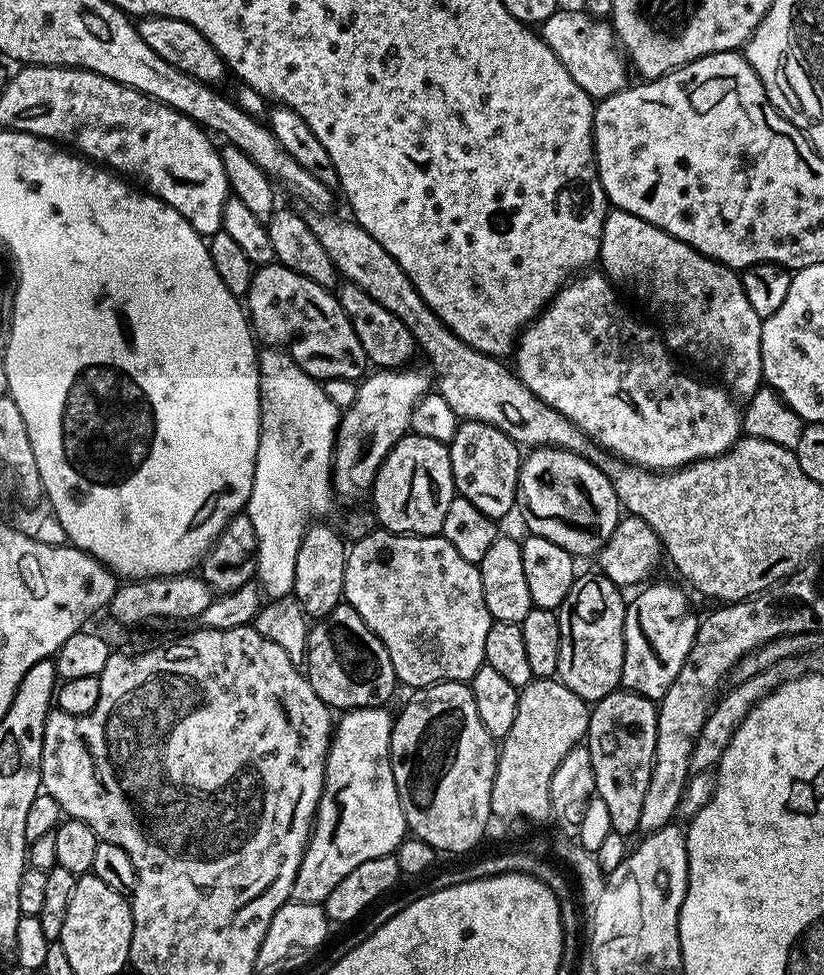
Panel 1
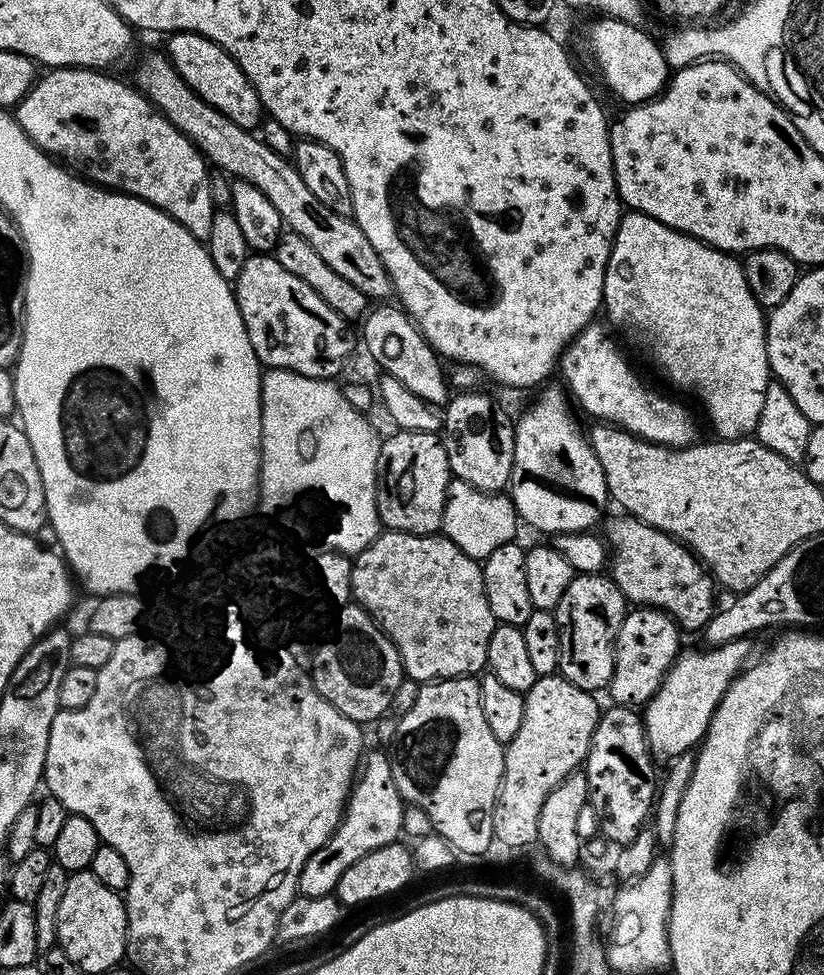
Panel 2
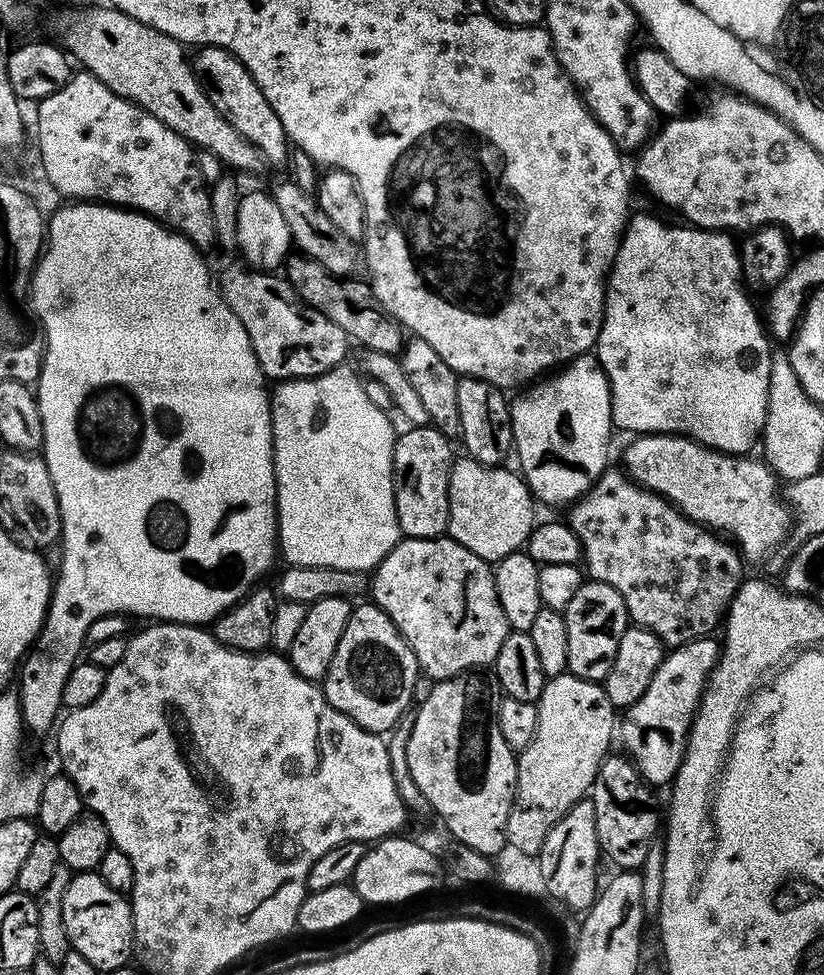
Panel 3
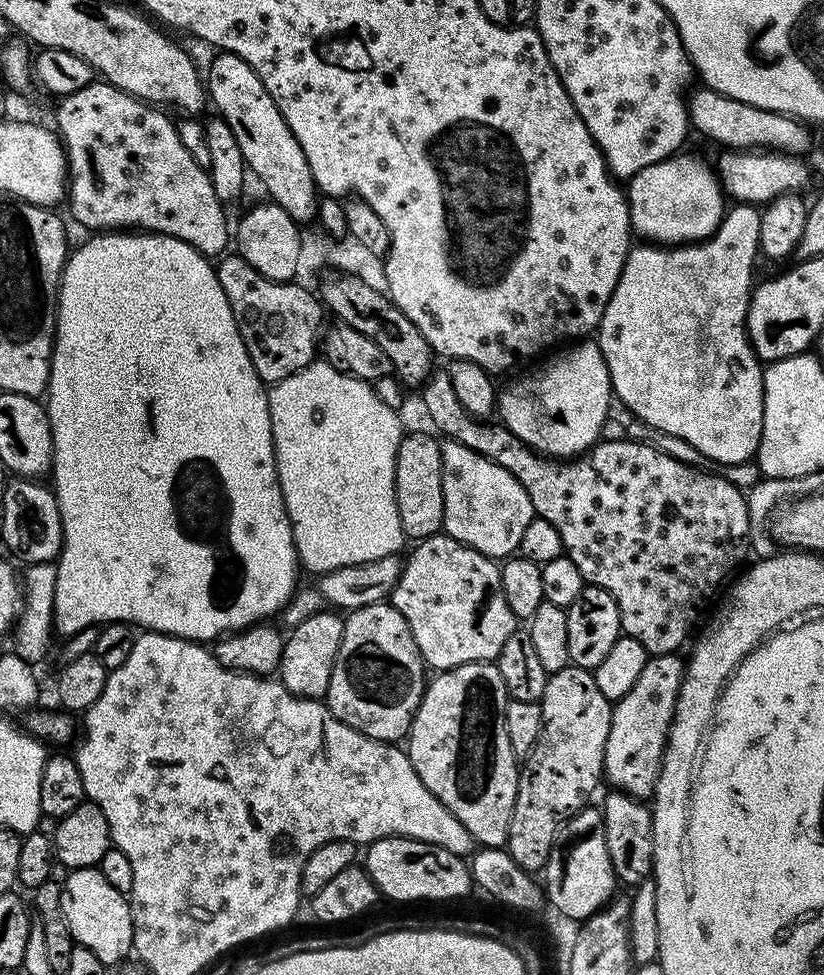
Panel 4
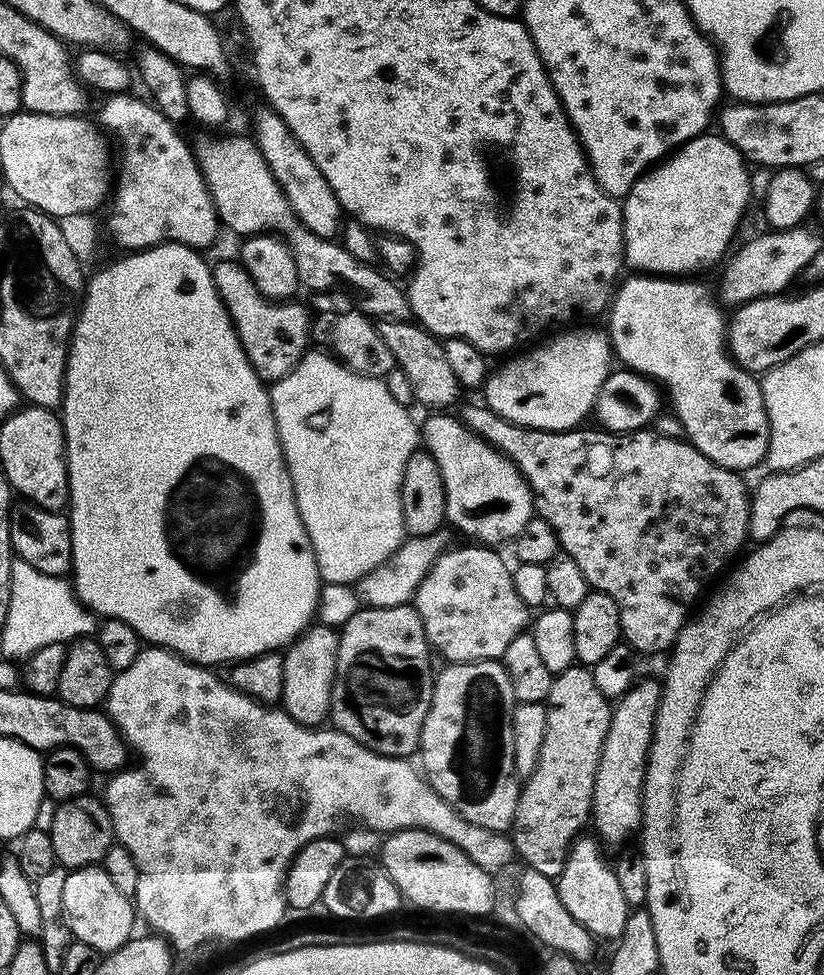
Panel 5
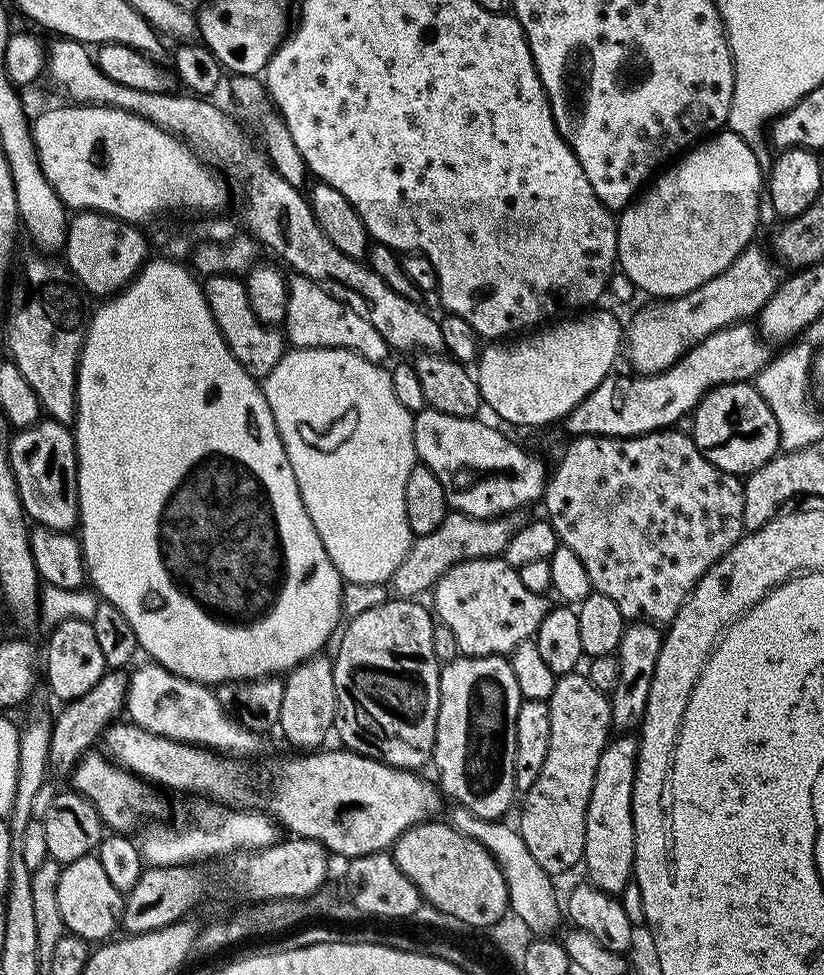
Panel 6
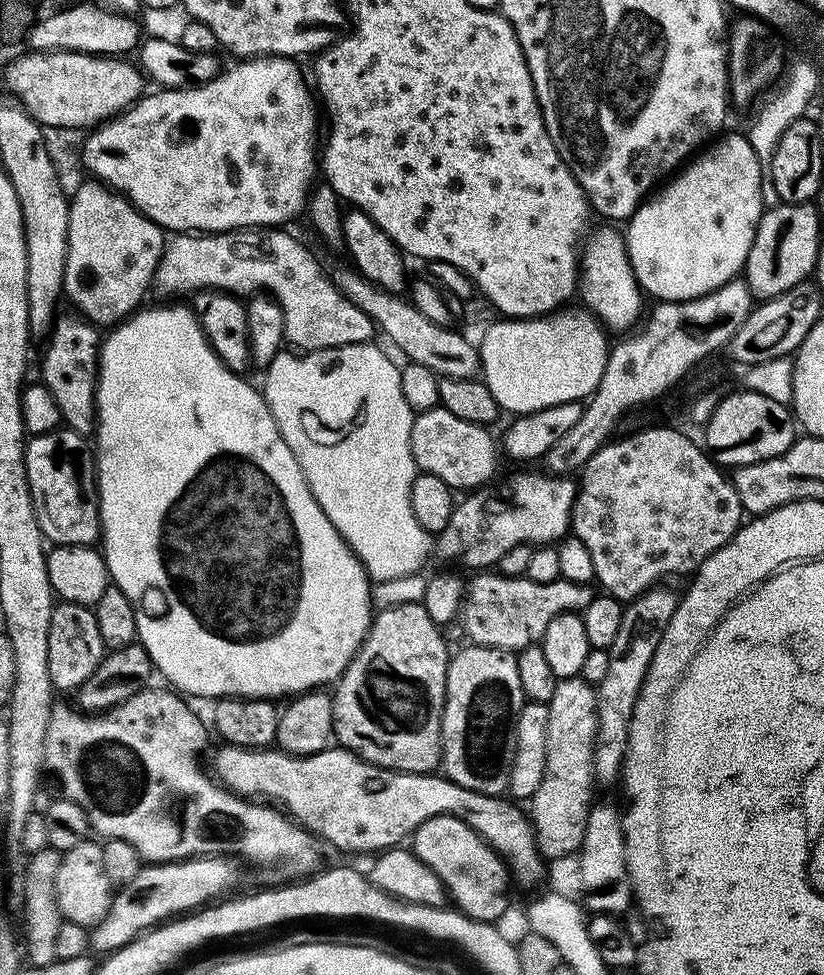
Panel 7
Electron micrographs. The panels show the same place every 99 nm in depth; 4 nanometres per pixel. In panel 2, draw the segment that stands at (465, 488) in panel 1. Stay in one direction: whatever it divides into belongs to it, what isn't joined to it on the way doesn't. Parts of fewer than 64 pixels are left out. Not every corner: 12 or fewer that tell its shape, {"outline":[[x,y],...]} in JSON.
{"outline":[[464,390],[442,412],[448,470],[483,492],[509,487],[513,417]]}

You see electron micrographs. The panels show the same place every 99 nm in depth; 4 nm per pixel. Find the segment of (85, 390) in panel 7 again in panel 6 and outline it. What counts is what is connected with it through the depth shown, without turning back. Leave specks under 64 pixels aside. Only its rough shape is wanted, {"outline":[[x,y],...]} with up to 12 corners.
{"outline":[[48,254],[21,262],[7,355],[59,424],[76,419],[90,308]]}

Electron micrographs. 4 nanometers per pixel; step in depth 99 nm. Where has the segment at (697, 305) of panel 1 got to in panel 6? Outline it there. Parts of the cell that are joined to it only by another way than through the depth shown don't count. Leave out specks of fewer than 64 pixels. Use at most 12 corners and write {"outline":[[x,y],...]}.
{"outline":[[751,383],[718,385],[693,415],[714,466],[747,474],[781,451]]}

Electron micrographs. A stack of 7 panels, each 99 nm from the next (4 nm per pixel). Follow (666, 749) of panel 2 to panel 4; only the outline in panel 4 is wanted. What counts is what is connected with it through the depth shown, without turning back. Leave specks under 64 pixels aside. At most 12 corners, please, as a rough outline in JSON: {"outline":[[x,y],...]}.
{"outline":[[649,656],[613,703],[603,779],[655,796],[685,657]]}

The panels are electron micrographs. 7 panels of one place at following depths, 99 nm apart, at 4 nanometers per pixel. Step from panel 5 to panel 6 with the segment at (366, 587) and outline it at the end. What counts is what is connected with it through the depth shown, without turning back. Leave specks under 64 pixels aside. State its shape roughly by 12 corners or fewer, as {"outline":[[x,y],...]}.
{"outline":[[448,511],[413,539],[390,588],[420,598],[454,566],[503,557],[523,511]]}

